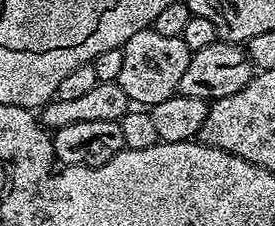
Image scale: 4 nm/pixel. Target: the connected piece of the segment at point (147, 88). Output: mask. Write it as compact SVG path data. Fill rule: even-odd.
M152 29L136 33L136 37L125 40L121 46L124 62L120 69L118 84L124 93L128 93L131 104L149 109L168 101L168 97L178 94L180 77L188 69L192 52L184 45L182 37L163 37Z

